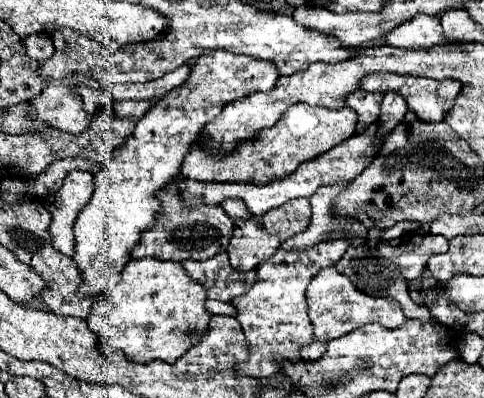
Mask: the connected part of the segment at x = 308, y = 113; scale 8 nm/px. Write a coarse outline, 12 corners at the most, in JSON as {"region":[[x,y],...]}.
{"region":[[296,103],[220,155],[192,145],[182,175],[266,183],[354,135],[350,107]]}

